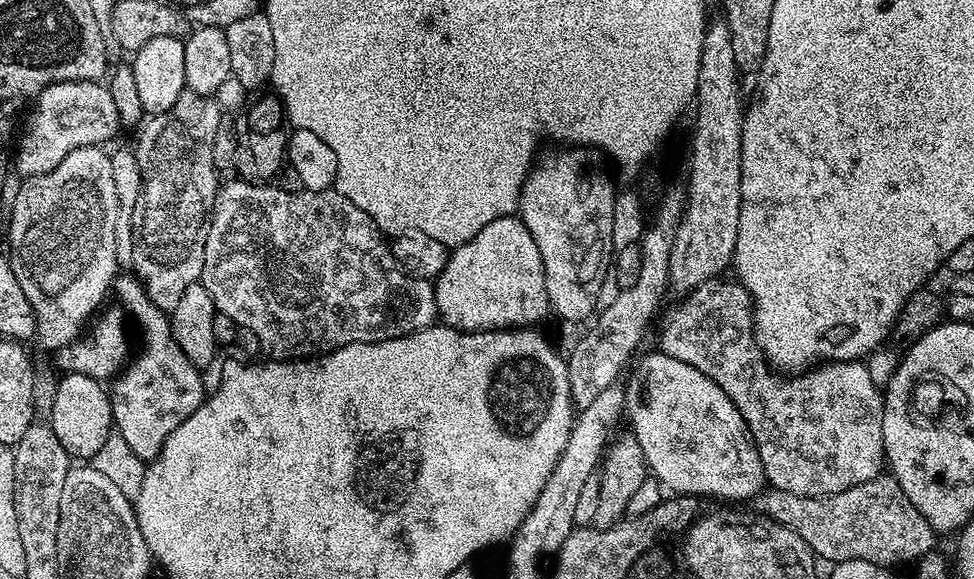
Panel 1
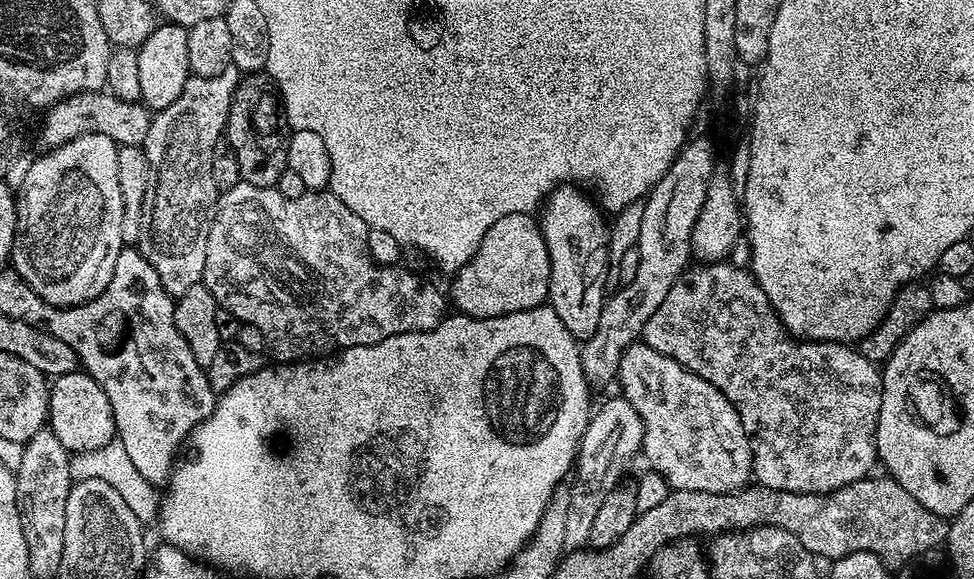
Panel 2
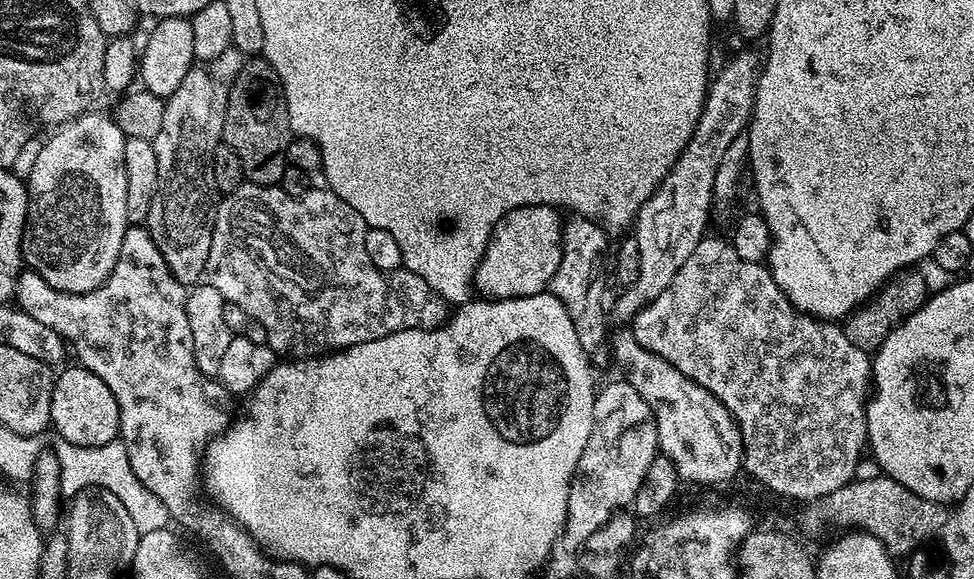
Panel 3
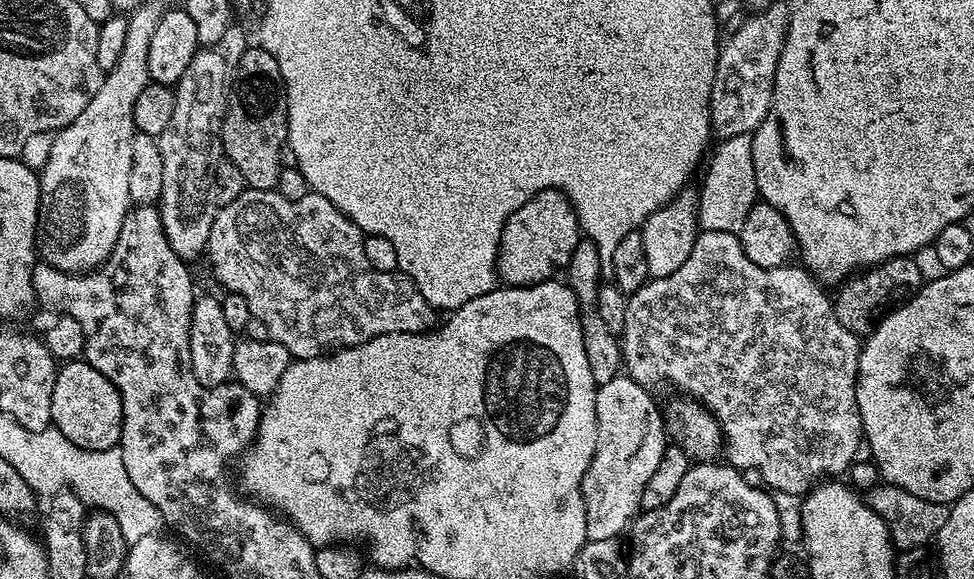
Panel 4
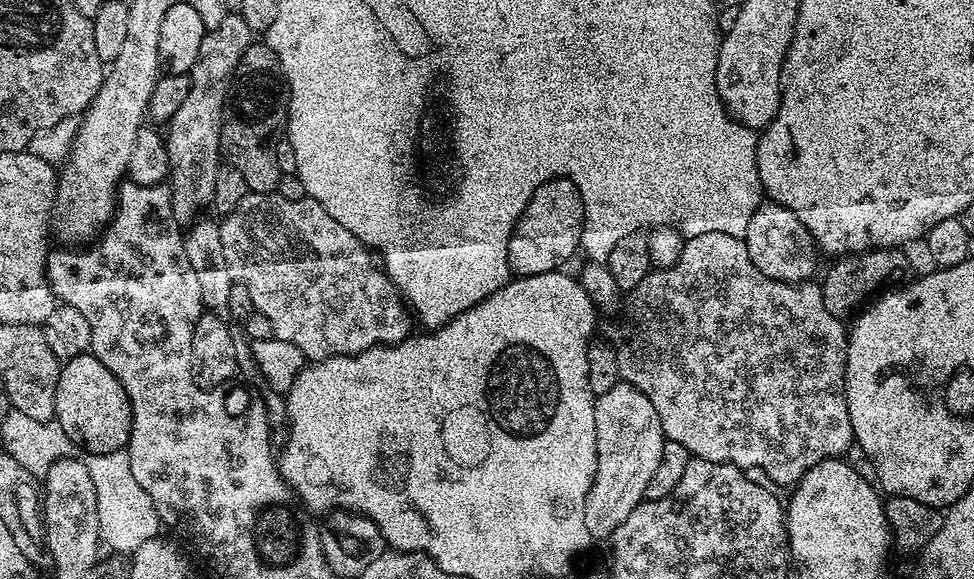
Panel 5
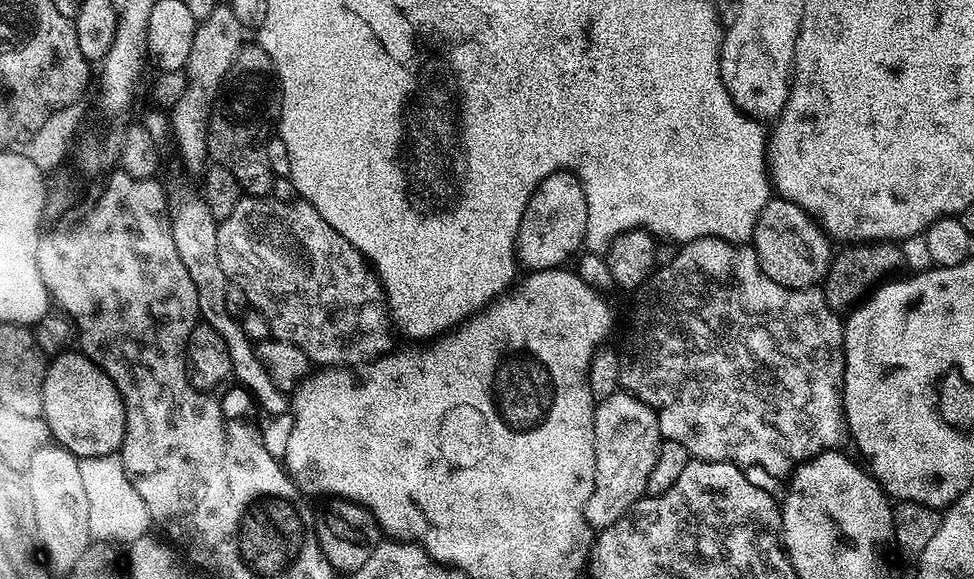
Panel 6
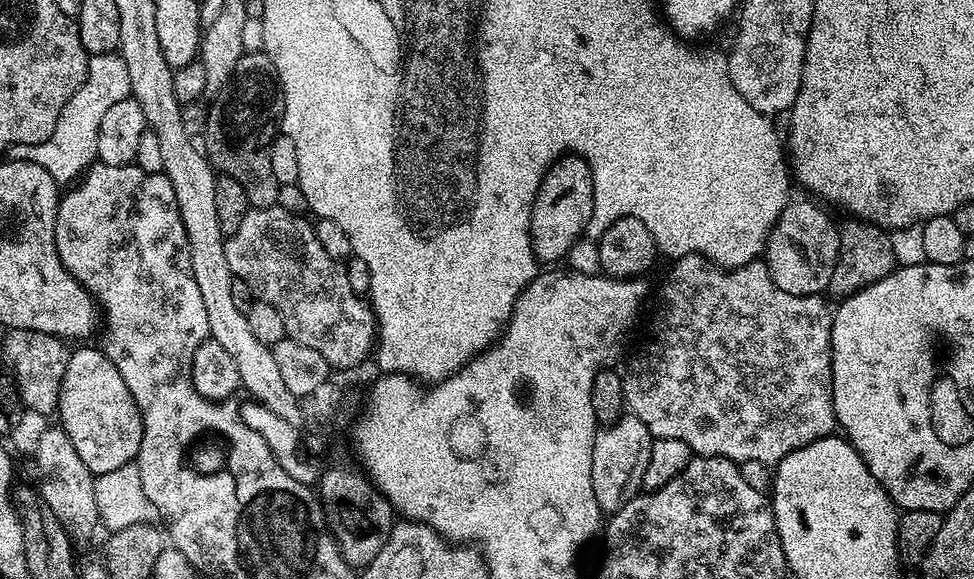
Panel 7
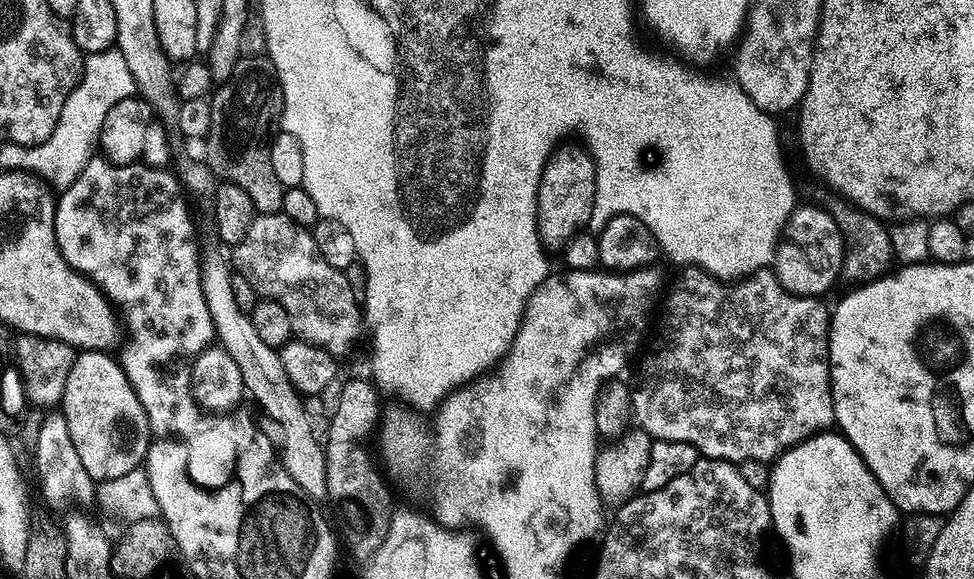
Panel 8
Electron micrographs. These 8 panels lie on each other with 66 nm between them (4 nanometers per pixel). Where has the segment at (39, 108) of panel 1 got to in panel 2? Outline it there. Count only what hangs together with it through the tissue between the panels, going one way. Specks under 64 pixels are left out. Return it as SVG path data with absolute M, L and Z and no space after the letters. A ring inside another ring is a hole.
M107 90L99 92L82 92L78 96L66 96L57 104L47 109L44 129L40 136L45 140L49 149L57 148L60 144L68 143L78 138L84 132L97 132L108 135L110 139L121 145L129 144L135 148L143 145L146 134L150 130L152 116L143 103L131 104L120 100Z

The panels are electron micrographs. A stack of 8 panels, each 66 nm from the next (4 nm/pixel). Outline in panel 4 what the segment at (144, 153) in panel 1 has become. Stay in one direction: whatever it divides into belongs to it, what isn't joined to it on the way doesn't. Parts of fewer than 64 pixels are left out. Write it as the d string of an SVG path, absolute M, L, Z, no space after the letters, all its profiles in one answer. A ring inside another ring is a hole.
M229 26L218 42L197 48L186 74L174 85L174 115L158 138L162 150L162 194L158 201L162 226L174 254L186 262L205 255L218 211L214 166L222 152L220 127L236 67L250 46L247 34L236 27Z

